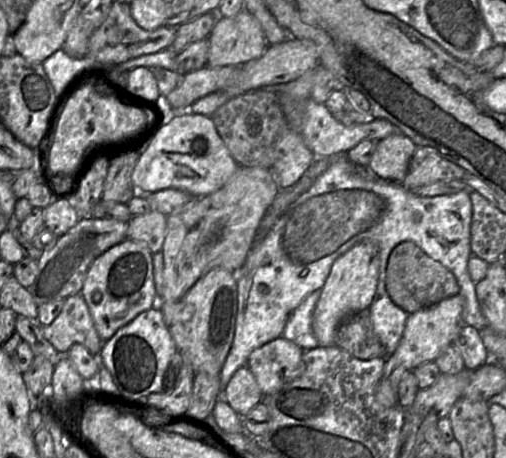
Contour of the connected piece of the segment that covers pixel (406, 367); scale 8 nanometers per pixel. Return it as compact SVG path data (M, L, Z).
M460 294L424 307L408 316L397 349L386 357L383 375L375 391L376 401L380 405L386 408L398 405L398 384L403 374L412 372L423 363L434 362L446 347L452 345L465 326L463 317L464 299Z

